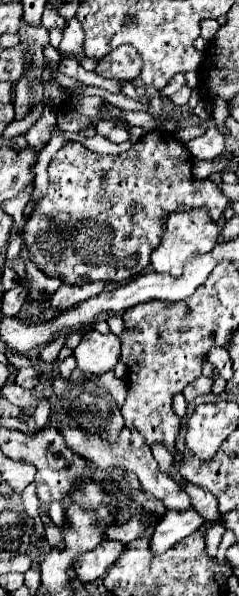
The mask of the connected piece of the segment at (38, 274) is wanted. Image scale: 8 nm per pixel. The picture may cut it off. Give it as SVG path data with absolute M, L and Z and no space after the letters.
M22 249L20 255L22 255L22 259L26 259L26 283L24 285L30 291L30 299L34 303L42 303L46 299L46 295L50 295L50 291L56 291L62 285L62 281L50 279L42 271L38 271L38 267L30 261L26 249Z

